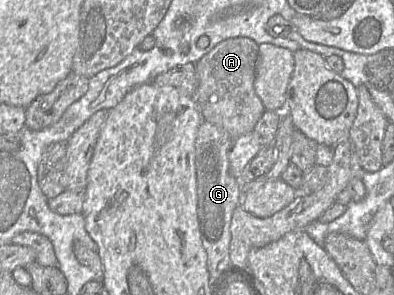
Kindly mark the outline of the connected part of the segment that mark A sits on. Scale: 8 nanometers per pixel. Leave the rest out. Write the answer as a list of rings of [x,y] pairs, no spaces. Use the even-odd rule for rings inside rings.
[[[248,37],[219,42],[196,63],[198,86],[196,103],[203,120],[224,129],[233,139],[253,131],[265,111],[254,90],[259,45]]]

